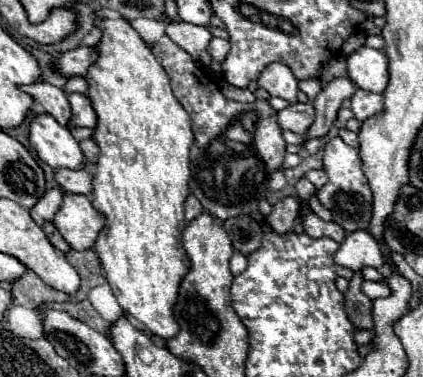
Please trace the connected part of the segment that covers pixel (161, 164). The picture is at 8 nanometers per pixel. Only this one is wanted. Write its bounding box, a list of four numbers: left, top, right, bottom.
[86,18,194,340]

